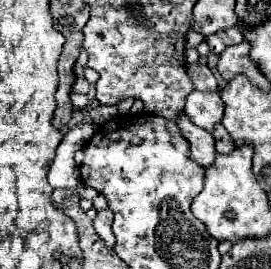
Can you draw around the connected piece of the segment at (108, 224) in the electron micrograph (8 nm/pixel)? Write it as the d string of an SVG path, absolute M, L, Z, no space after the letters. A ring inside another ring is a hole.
M110 208L106 210L100 210L96 220L94 220L94 228L96 228L96 234L104 240L104 244L108 248L112 248L116 244L116 238L112 234L112 222L114 222L114 212Z

